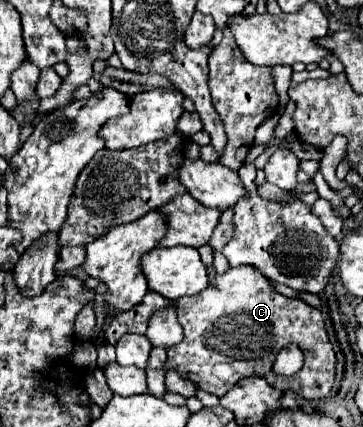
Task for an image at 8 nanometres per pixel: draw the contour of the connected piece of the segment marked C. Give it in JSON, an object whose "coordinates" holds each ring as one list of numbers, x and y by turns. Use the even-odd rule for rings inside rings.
{"coordinates":[[241,264,221,276,217,274,203,292,179,300,177,316,185,338,181,344,167,348,167,368,189,376,199,390,223,396,243,378,265,376,273,388,293,390,307,400,331,394,337,358,321,312,299,298,279,294,257,268],[285,344,297,344,305,354,305,364,293,376,275,376,273,362]]}

